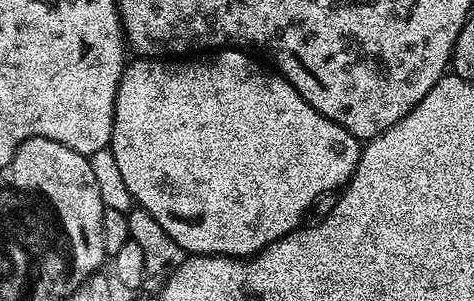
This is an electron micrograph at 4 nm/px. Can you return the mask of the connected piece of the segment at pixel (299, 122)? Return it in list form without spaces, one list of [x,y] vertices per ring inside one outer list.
[[[224,48],[216,54],[213,58],[208,58],[205,62],[184,62],[188,60],[165,60],[164,58],[146,58],[143,56],[137,57],[137,62],[129,61],[124,70],[123,80],[120,82],[119,92],[116,95],[116,127],[112,133],[112,141],[110,148],[112,152],[118,154],[118,164],[122,168],[122,174],[130,186],[130,190],[134,197],[138,201],[142,202],[143,206],[158,222],[161,226],[177,243],[182,247],[189,255],[193,254],[227,254],[230,258],[247,258],[253,254],[257,254],[260,250],[265,250],[270,244],[274,244],[279,238],[285,238],[287,234],[292,233],[294,230],[299,230],[304,218],[308,214],[308,209],[319,200],[323,194],[328,194],[331,190],[339,191],[341,188],[347,186],[348,181],[352,179],[353,174],[356,172],[356,165],[360,159],[360,151],[362,149],[361,139],[352,135],[349,130],[342,128],[334,120],[330,120],[326,116],[322,116],[322,112],[318,112],[314,107],[304,99],[301,94],[294,89],[288,79],[279,72],[273,72],[263,61],[255,62],[251,53],[245,52],[239,48]]]

